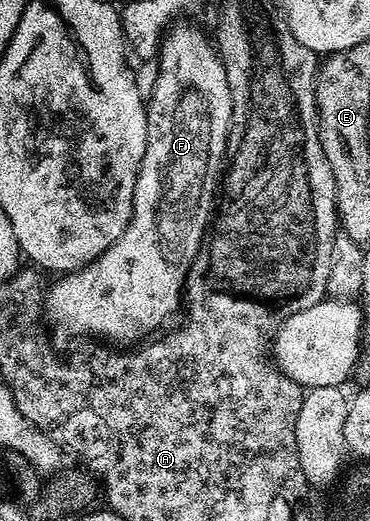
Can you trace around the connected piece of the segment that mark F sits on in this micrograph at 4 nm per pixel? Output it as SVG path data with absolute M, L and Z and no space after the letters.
M181 21L169 27L167 34L161 42L158 80L155 81L153 94L148 97L145 108L145 116L147 117L147 145L145 146L143 161L141 162L141 168L135 181L133 215L129 218L127 229L119 237L119 241L115 241L94 263L88 263L87 266L80 267L78 271L62 274L60 277L54 278L57 280L53 284L48 284L45 293L43 315L47 320L48 326L51 328L52 334L54 336L57 334L61 339L77 339L80 335L94 335L97 341L104 341L109 345L137 345L142 341L148 340L154 333L160 332L166 326L164 323L176 311L178 314L182 310L185 278L189 276L189 270L195 261L195 257L201 252L201 245L207 238L207 228L210 226L211 216L215 211L215 196L219 191L219 180L222 178L223 164L227 159L225 145L227 146L230 142L229 126L232 121L232 95L229 82L227 81L225 64L216 46L211 42L210 36L208 39L199 28L192 27L187 22L189 21Z

